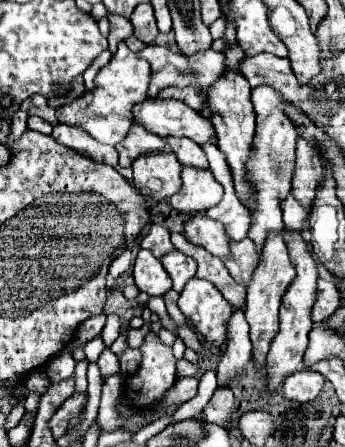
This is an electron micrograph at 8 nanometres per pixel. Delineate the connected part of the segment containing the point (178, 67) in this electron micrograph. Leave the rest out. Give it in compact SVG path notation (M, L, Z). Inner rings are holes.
M146 45L140 53L142 59L150 63L152 77L150 77L150 87L148 87L148 97L156 97L160 89L164 87L188 87L192 81L200 83L200 87L210 87L216 79L222 77L226 65L224 65L224 55L216 53L214 49L208 49L208 53L198 53L196 57L184 57L182 53L172 53L168 47L160 45Z

